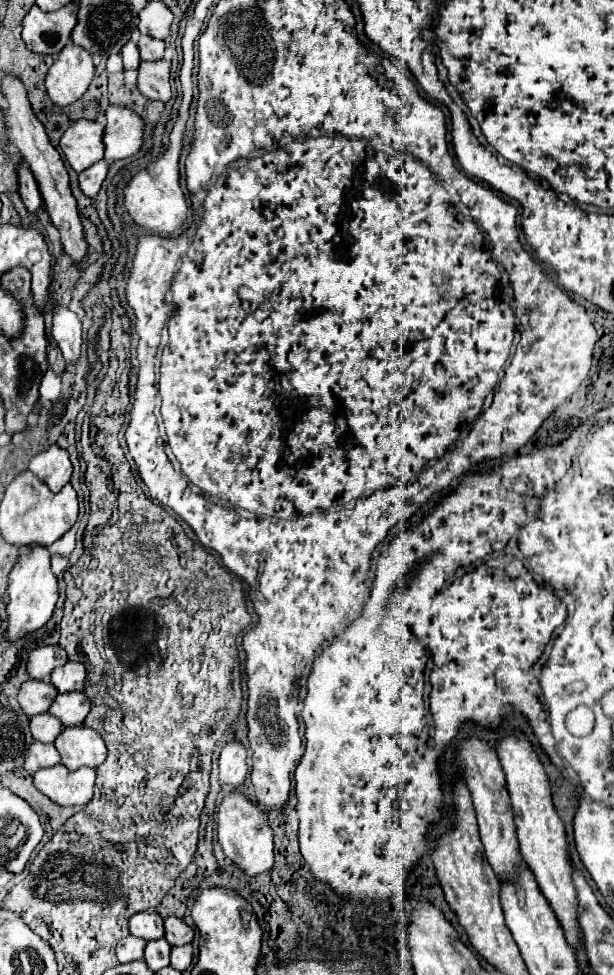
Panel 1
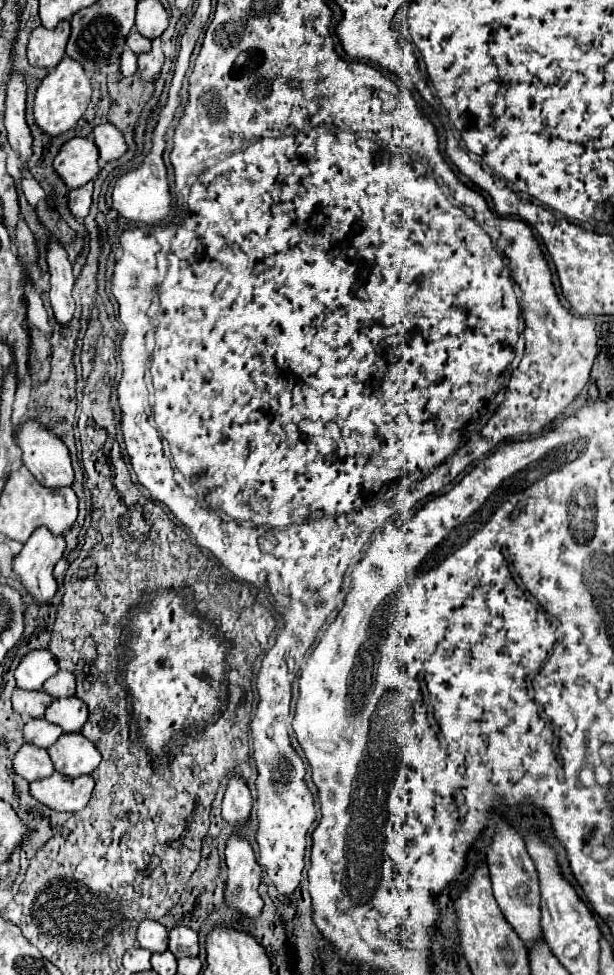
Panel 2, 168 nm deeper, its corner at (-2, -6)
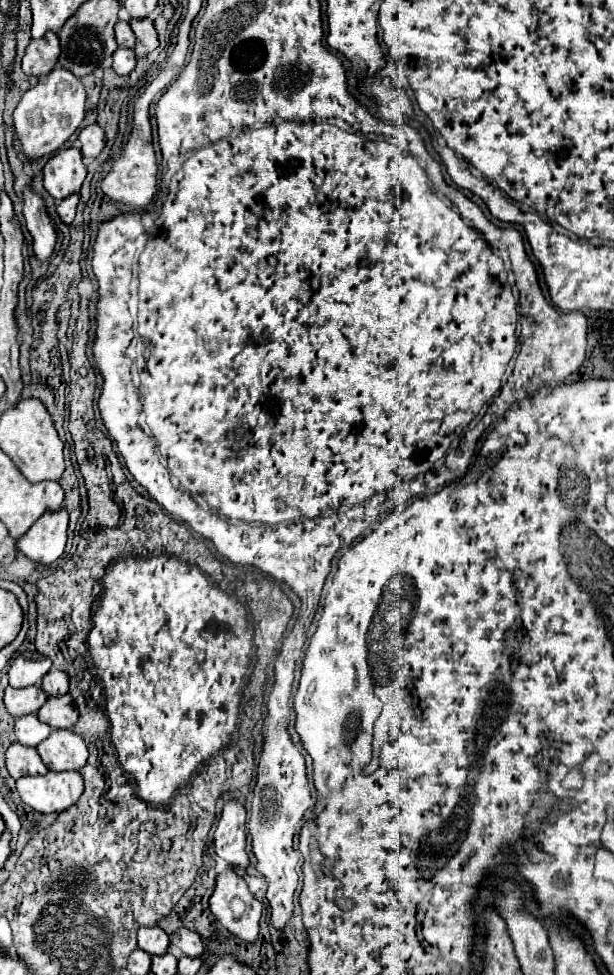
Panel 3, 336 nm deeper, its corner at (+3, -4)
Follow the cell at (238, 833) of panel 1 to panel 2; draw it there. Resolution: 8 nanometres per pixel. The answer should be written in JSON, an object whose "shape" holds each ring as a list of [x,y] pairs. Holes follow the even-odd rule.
{"shape":[[[238,831],[226,839],[226,865],[226,903],[246,913],[248,917],[256,917],[262,909],[262,899],[258,895],[258,885],[262,883],[262,867],[256,861],[252,845]]]}

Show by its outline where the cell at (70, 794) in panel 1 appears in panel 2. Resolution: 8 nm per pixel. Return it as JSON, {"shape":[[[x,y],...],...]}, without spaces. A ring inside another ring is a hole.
{"shape":[[[54,773],[46,779],[30,783],[30,793],[40,803],[48,805],[56,811],[82,811],[88,801],[90,793],[94,789],[92,775],[80,775],[80,777],[66,777],[62,773]]]}

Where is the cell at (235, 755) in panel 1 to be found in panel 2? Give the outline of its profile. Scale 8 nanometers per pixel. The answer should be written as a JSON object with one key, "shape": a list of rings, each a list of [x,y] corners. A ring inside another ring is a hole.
{"shape":[[[234,775],[228,781],[224,801],[222,801],[222,817],[228,821],[232,827],[244,825],[252,809],[252,795],[246,785],[246,779],[240,775]]]}

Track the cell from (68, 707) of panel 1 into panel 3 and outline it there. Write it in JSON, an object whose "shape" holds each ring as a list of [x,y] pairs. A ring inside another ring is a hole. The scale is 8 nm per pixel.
{"shape":[[[69,695],[47,699],[47,703],[37,711],[39,721],[47,723],[51,729],[71,729],[77,723],[77,707]]]}

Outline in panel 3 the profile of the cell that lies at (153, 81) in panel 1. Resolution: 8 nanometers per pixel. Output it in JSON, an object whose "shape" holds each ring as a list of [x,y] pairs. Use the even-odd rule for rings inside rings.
{"shape":[[[149,17],[145,19],[131,19],[129,21],[135,37],[137,37],[137,45],[135,45],[135,55],[137,57],[143,57],[147,55],[149,51],[153,51],[159,41],[157,41],[157,31],[153,27],[153,21]]]}

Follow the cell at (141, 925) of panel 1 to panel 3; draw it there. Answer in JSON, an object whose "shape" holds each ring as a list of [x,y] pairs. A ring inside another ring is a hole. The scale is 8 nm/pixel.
{"shape":[[[141,927],[137,933],[137,941],[139,941],[139,949],[143,949],[145,953],[151,953],[151,955],[167,953],[169,937],[159,927]]]}

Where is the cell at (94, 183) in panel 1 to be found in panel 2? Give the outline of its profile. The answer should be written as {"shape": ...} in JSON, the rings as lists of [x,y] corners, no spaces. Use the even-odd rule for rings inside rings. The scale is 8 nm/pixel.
{"shape":[[[94,181],[70,191],[70,211],[74,213],[74,217],[84,219],[88,215],[92,205],[92,189],[94,189]]]}

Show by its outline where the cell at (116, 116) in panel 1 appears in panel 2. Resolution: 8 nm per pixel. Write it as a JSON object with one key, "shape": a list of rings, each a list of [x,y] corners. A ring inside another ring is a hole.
{"shape":[[[104,123],[94,129],[94,143],[100,149],[100,167],[104,167],[108,161],[120,159],[128,151],[124,135],[112,123]]]}

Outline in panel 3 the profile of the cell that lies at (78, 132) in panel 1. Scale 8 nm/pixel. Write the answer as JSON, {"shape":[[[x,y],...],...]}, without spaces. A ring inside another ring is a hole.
{"shape":[[[71,147],[71,149],[63,149],[59,153],[55,153],[45,169],[43,169],[43,187],[47,189],[47,193],[61,201],[73,193],[79,193],[81,183],[87,175],[87,169],[81,161],[81,151]]]}

